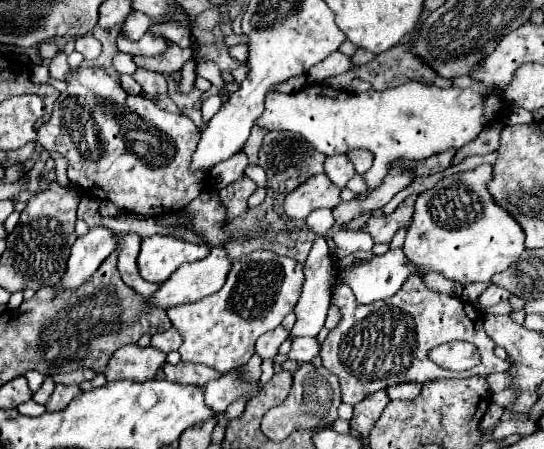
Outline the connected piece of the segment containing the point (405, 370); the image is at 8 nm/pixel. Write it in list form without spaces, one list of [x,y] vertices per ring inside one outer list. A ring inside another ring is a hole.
[[[413,275],[397,295],[371,305],[355,301],[353,293],[345,283],[333,287],[331,303],[339,309],[341,321],[327,335],[321,349],[323,367],[335,373],[341,381],[343,401],[355,405],[369,393],[387,389],[399,383],[427,383],[445,377],[487,377],[491,373],[505,373],[509,363],[497,359],[493,353],[493,339],[483,329],[483,317],[469,303],[463,303],[456,296],[429,291],[421,275]],[[479,319],[479,329],[475,323]],[[451,341],[469,341],[479,351],[479,365],[469,371],[447,371],[429,359],[429,351],[437,345]]]

